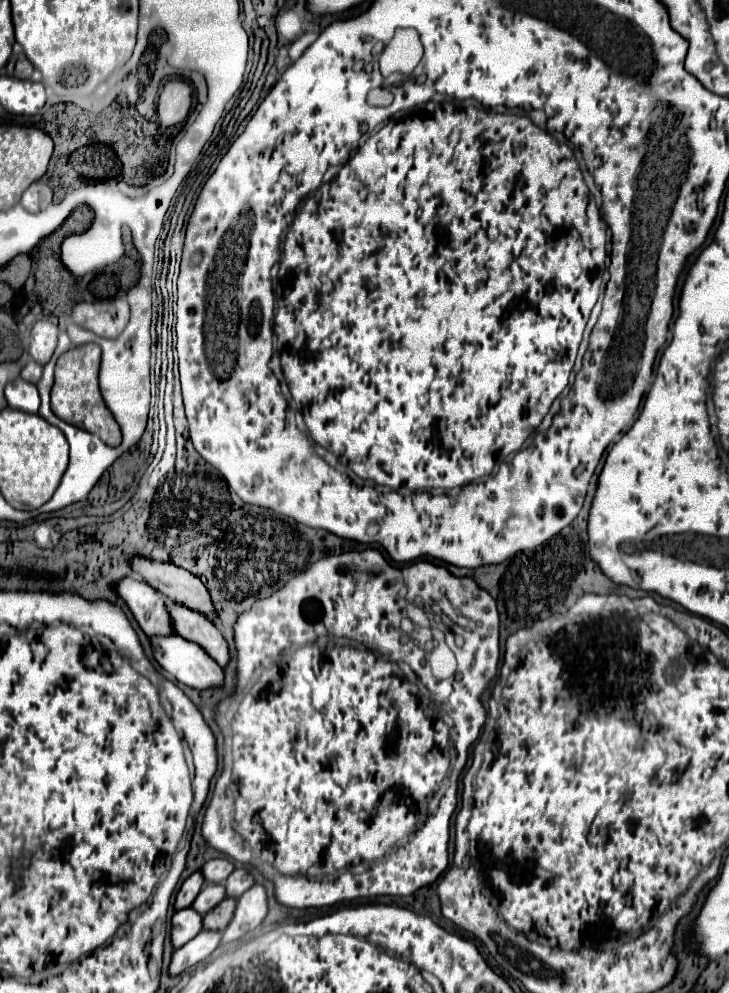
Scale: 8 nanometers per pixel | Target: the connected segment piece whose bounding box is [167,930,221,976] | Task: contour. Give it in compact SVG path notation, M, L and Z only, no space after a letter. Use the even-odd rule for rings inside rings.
M201 930L193 940L189 940L185 946L177 948L171 956L169 964L169 976L177 976L185 972L187 968L203 962L213 954L213 950L221 942L221 932L211 932L211 930Z

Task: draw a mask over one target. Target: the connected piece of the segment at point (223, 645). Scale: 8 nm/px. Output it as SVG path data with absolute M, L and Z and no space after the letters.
M175 602L167 604L167 612L171 616L175 634L199 644L219 666L227 664L227 660L229 660L227 642L205 614L199 614L195 610L185 608L183 604L175 604Z

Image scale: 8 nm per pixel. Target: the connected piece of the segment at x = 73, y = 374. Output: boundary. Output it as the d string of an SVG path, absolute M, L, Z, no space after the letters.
M97 344L75 346L67 350L65 354L61 354L55 366L55 384L51 390L51 410L61 420L99 436L105 444L119 446L121 444L119 424L115 422L113 414L105 406L101 392L99 392L99 384L97 384L99 362L101 362L101 348Z

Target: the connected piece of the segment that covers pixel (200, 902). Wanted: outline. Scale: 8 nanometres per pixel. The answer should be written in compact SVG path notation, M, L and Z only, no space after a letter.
M205 884L191 904L191 908L199 914L207 914L211 908L215 908L225 898L225 886L223 884Z

